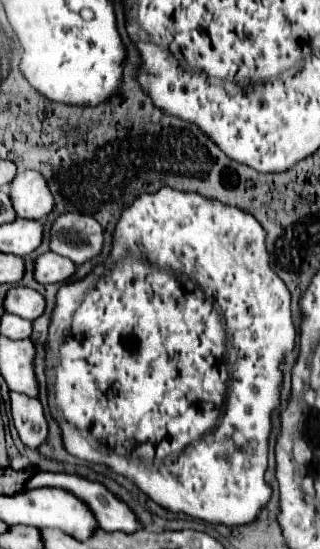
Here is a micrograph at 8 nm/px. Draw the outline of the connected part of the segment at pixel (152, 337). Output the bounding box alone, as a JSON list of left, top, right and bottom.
[46,187,297,527]

